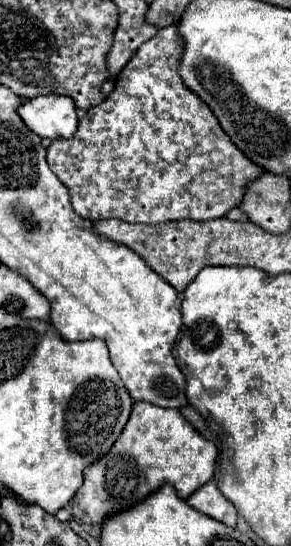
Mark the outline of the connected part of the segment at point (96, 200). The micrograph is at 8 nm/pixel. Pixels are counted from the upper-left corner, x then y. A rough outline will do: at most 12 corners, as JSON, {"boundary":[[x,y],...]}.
{"boundary":[[158,30],[48,166],[76,214],[222,218],[266,172]]}

